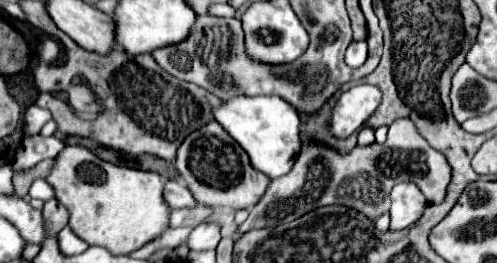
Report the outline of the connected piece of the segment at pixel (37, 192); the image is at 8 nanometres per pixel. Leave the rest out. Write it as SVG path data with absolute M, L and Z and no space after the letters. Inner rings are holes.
M38 179L38 181L34 181L32 187L30 187L30 197L32 197L32 199L48 201L48 199L54 197L54 193L50 191L50 187L48 187L48 183L46 183L44 179Z

